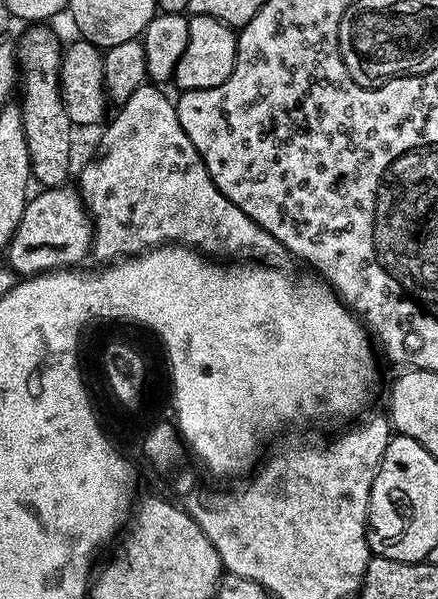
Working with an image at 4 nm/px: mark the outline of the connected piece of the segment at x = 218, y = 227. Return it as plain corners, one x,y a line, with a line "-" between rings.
146,84
140,86
131,95
131,100
120,103
118,110
121,111
114,116
113,123
111,123
111,118
108,125
100,131
100,133
102,132
101,143
98,144
97,151
93,154
93,159
81,170
79,193
81,201
85,203
85,208
89,211
89,217
93,223
92,257
94,259
97,257
99,260
98,263
108,264
114,260
143,254
145,251
159,246
176,244
179,246
188,246
217,260
260,260
265,264
280,263
280,258
283,256
286,257
287,254
285,247
280,246
259,224
255,224
255,220
251,220
251,216
247,216
247,212
243,212
243,208
235,208
235,204
231,204
231,200
227,200
227,196
223,196
223,192
219,192
219,188
215,188
215,180
211,180
211,176
207,172
207,168
195,148
195,144
191,144
187,132
183,132
183,124
179,124
179,116
177,115
174,99
172,97
168,98
161,90
164,89
160,85

